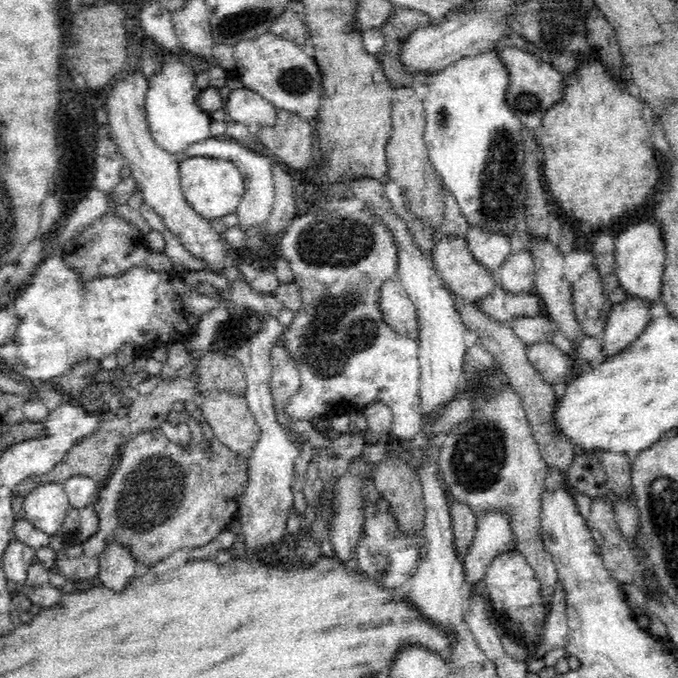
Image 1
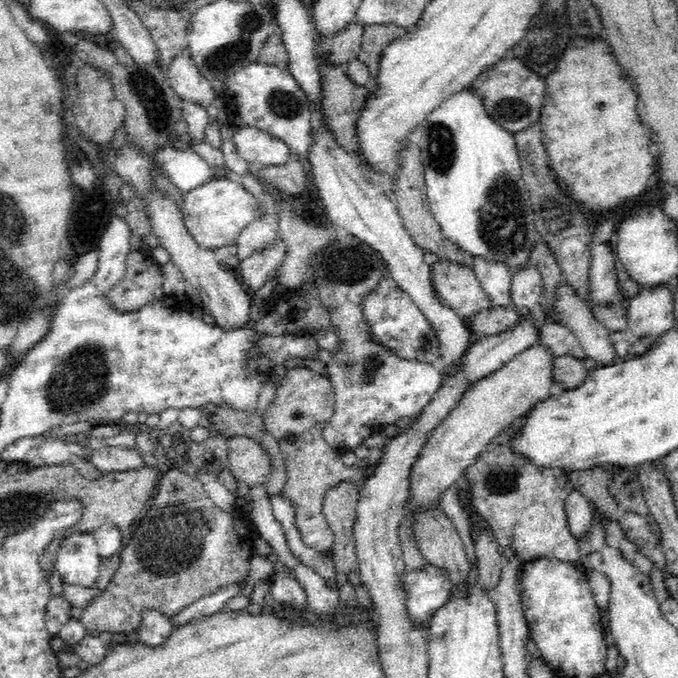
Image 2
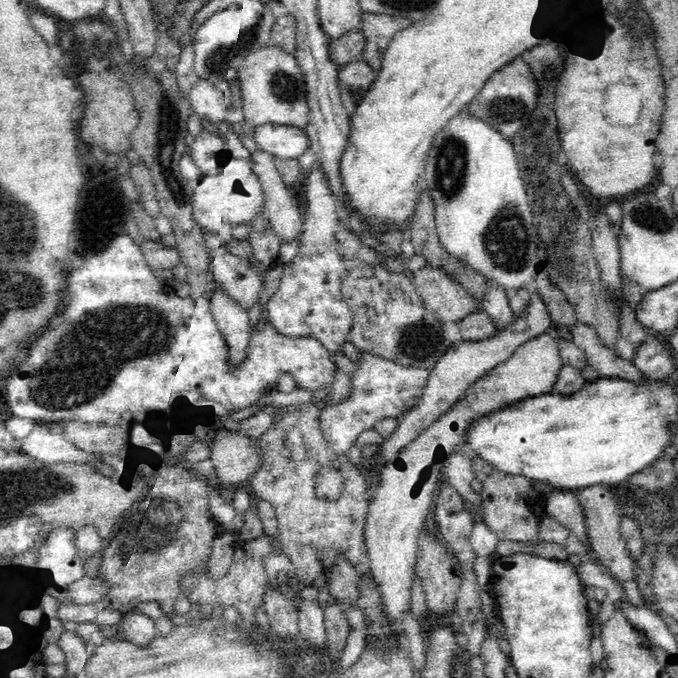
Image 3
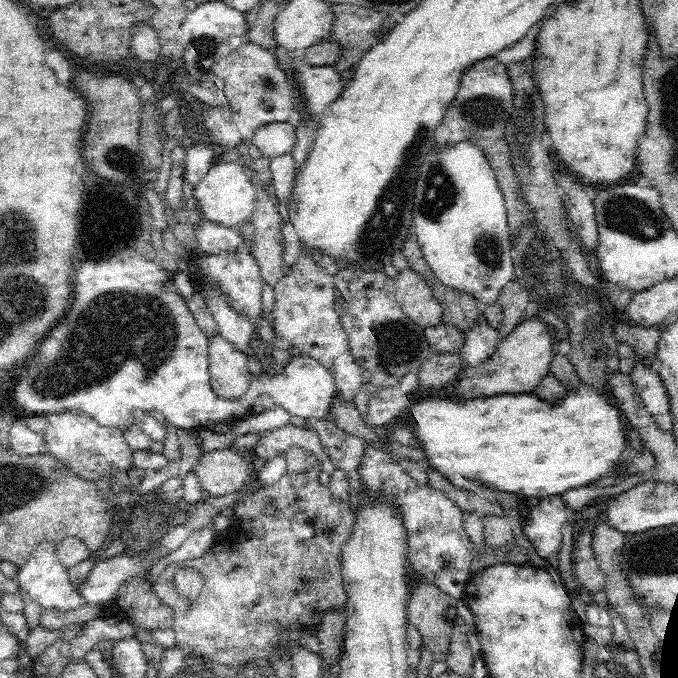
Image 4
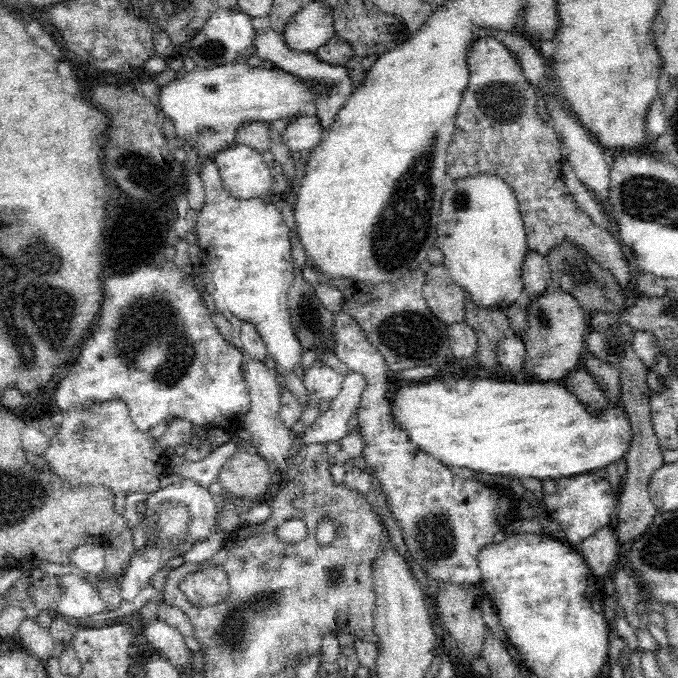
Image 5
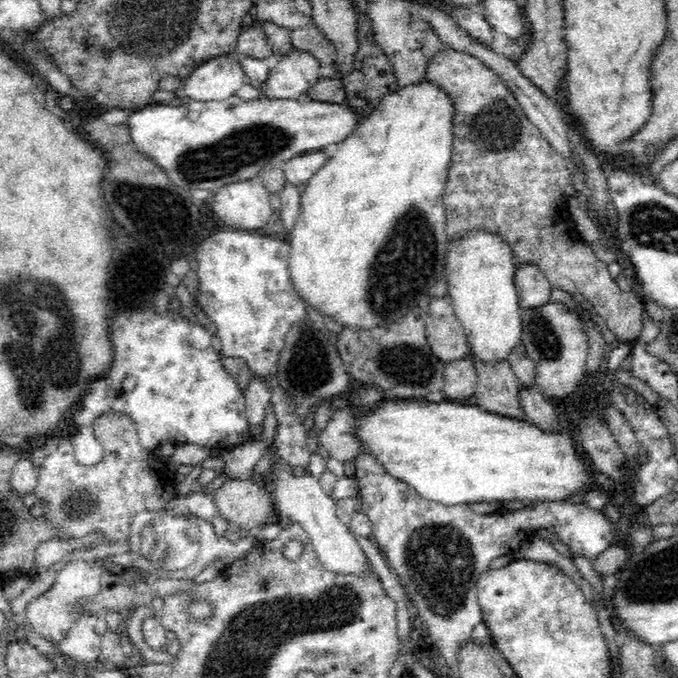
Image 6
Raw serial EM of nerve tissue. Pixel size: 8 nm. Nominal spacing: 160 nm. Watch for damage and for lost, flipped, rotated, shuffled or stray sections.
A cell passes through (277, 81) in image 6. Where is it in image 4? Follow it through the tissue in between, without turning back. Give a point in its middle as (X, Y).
(307, 18)

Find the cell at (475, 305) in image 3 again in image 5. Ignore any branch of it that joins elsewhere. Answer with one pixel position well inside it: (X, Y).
(446, 299)

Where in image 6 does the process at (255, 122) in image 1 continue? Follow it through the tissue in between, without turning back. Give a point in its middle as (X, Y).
(301, 169)

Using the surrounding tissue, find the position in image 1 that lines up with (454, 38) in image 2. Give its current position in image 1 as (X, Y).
(462, 28)

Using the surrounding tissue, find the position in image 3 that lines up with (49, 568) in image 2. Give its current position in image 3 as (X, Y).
(31, 552)

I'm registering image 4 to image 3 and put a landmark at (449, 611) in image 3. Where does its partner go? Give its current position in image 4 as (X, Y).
(437, 621)

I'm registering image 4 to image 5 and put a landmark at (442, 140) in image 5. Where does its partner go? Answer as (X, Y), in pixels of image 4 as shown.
(419, 153)

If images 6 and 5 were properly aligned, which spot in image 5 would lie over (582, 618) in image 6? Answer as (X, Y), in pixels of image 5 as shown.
(575, 593)

